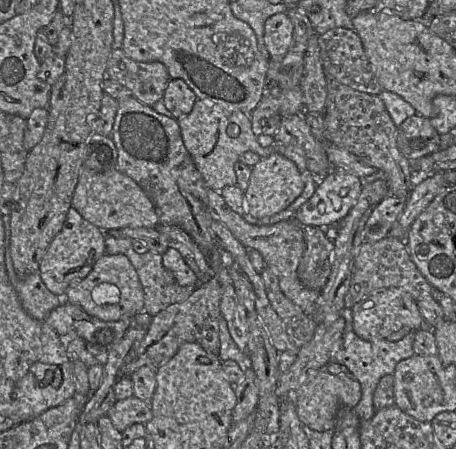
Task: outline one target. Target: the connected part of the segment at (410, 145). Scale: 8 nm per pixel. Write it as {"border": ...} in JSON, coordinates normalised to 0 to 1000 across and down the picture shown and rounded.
{"border":[[[910,254],[873,281],[871,325],[897,359],[914,356],[961,334],[963,305],[939,263]]]}

